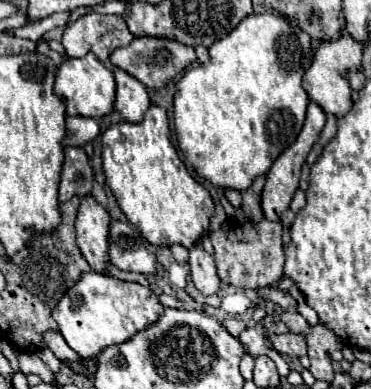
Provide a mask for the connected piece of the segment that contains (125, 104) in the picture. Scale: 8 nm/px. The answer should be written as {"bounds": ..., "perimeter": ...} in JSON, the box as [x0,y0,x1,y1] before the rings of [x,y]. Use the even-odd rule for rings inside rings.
{"bounds":[108,66,150,122],"perimeter":[[[108,66],[116,78],[116,110],[126,122],[140,122],[150,108],[146,86],[120,68]]]}

